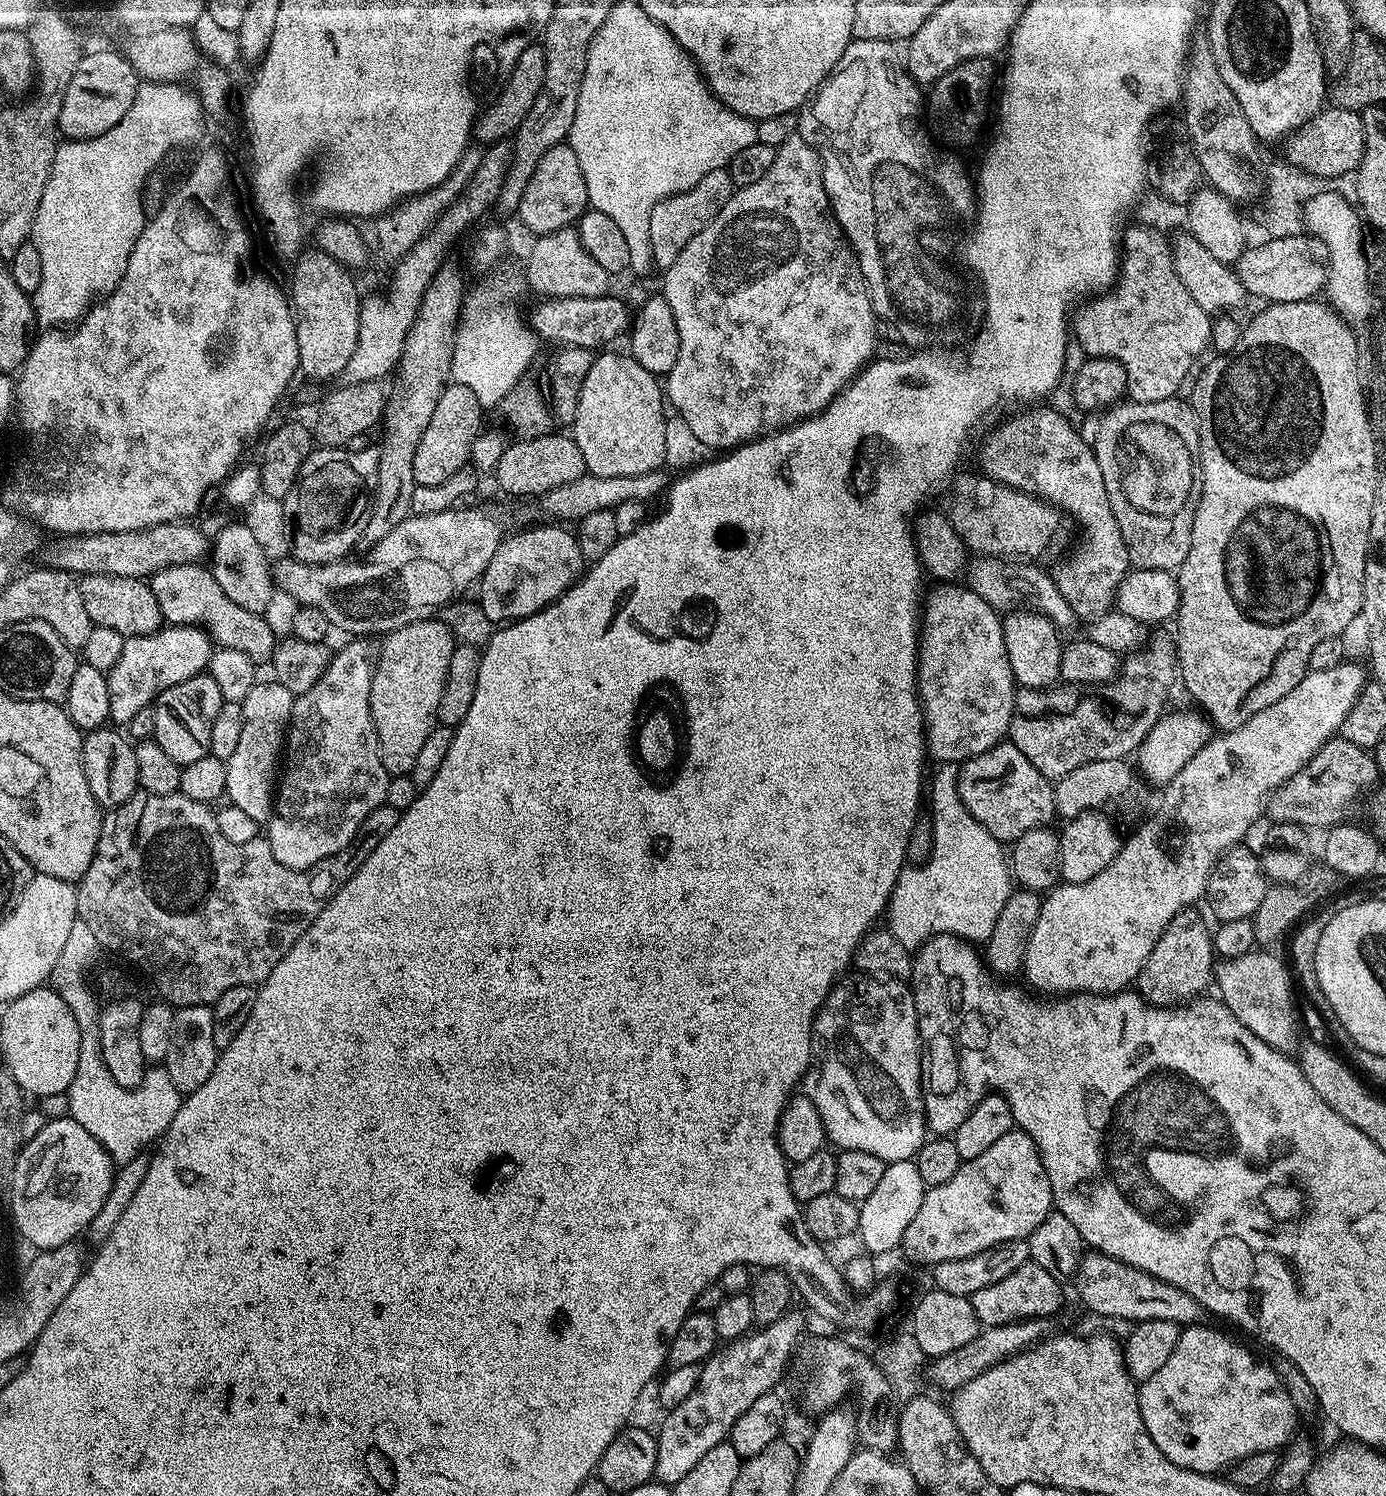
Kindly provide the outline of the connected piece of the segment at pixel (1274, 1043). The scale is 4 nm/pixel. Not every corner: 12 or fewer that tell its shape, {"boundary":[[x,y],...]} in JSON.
{"boundary":[[1272,950],[1214,968],[1219,999],[1250,1034],[1298,1048],[1294,976]]}

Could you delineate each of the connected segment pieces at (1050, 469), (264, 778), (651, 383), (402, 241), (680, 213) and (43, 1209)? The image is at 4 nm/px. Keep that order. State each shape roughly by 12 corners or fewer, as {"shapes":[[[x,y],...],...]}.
{"shapes":[[[1051,406],[984,450],[993,481],[1088,527],[1054,579],[1077,621],[1130,571],[1096,449]],[[257,682],[226,761],[226,796],[267,825],[293,694]],[[630,354],[592,361],[572,437],[585,471],[659,471],[659,379]],[[469,146],[438,187],[375,221],[377,248],[403,260],[467,193],[483,157]],[[727,170],[668,196],[650,214],[653,265],[670,267],[726,206]],[[71,1118],[18,1154],[20,1228],[48,1248],[79,1237],[114,1165]]]}

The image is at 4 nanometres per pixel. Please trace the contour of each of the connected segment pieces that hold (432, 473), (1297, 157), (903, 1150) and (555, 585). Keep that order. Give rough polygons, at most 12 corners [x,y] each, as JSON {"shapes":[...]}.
{"shapes":[[[445,384],[414,450],[417,485],[471,461],[485,409]],[[1325,107],[1287,139],[1287,163],[1315,176],[1355,173],[1360,112]],[[899,980],[833,988],[802,1081],[825,1137],[924,1144],[918,1014]],[[567,527],[505,535],[478,581],[493,622],[554,603],[581,575]]]}

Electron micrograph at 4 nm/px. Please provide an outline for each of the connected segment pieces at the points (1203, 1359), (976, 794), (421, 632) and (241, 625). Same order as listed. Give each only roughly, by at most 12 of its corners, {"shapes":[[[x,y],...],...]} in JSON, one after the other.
{"shapes":[[[1187,1325],[1139,1385],[1154,1446],[1220,1474],[1283,1449],[1279,1371]],[[1011,742],[960,764],[958,792],[1001,842],[1057,819],[1053,781]],[[439,618],[387,633],[370,710],[389,777],[438,726],[457,642]],[[209,567],[150,578],[169,625],[206,626],[221,648],[267,661],[265,617],[228,598]]]}

